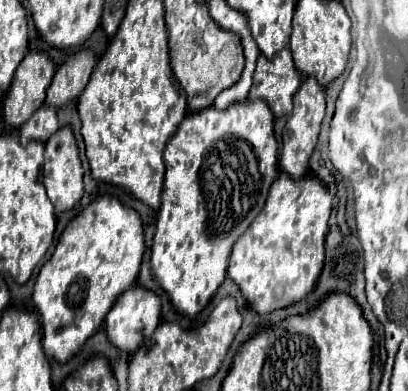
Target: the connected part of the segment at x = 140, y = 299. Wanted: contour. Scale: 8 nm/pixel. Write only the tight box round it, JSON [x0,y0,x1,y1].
[106,285,160,353]

